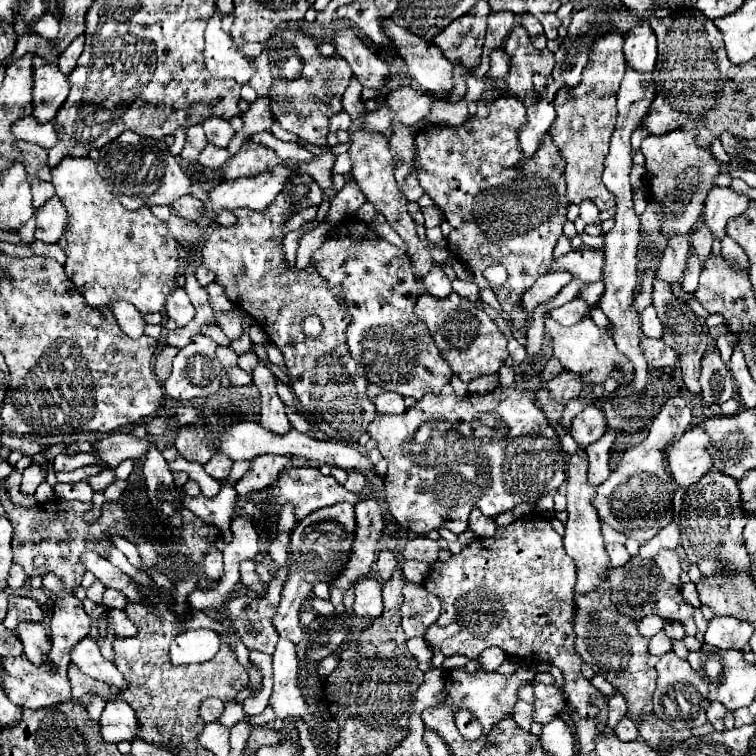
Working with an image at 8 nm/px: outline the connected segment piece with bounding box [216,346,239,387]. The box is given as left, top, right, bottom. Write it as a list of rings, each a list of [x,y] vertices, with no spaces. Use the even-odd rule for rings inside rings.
[[[218,346],[216,349],[216,356],[222,363],[222,386],[230,387],[230,382],[227,377],[229,369],[237,365],[238,355],[231,350],[230,347]]]

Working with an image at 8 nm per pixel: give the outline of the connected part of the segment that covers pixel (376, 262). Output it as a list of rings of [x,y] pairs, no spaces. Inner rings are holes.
[[[348,222],[342,224],[340,230],[330,240],[326,240],[326,244],[320,250],[312,254],[312,264],[318,268],[320,276],[328,280],[330,288],[340,286],[344,292],[348,316],[352,318],[346,330],[348,348],[350,354],[364,366],[368,380],[384,390],[392,390],[402,396],[410,396],[414,400],[422,398],[426,392],[440,394],[440,390],[450,382],[452,370],[436,350],[424,322],[420,322],[414,314],[416,300],[424,290],[414,278],[410,258],[400,248],[376,236],[368,224]]]

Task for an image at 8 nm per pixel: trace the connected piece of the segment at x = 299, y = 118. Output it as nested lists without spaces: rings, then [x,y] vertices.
[[[280,30],[266,42],[270,50],[270,66],[274,74],[272,84],[272,112],[280,126],[302,140],[324,148],[330,118],[342,110],[342,94],[352,78],[352,68],[342,58],[324,58],[318,54],[316,42],[294,30]]]

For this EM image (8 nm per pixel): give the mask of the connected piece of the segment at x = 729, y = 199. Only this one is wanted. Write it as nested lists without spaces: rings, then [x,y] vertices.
[[[712,188],[708,192],[708,198],[704,200],[702,220],[704,226],[722,240],[726,236],[726,222],[738,214],[742,214],[748,208],[750,198],[736,194],[732,188]]]

